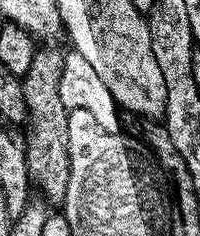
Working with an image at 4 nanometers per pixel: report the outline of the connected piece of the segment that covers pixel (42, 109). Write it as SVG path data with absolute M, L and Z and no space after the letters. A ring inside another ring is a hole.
M52 43L39 46L30 62L30 71L20 78L22 95L26 95L28 120L26 122L26 167L30 167L33 186L38 187L49 202L63 202L66 183L70 183L70 147L68 146L69 109L62 107L58 99L58 82L62 79L64 53L56 50Z

